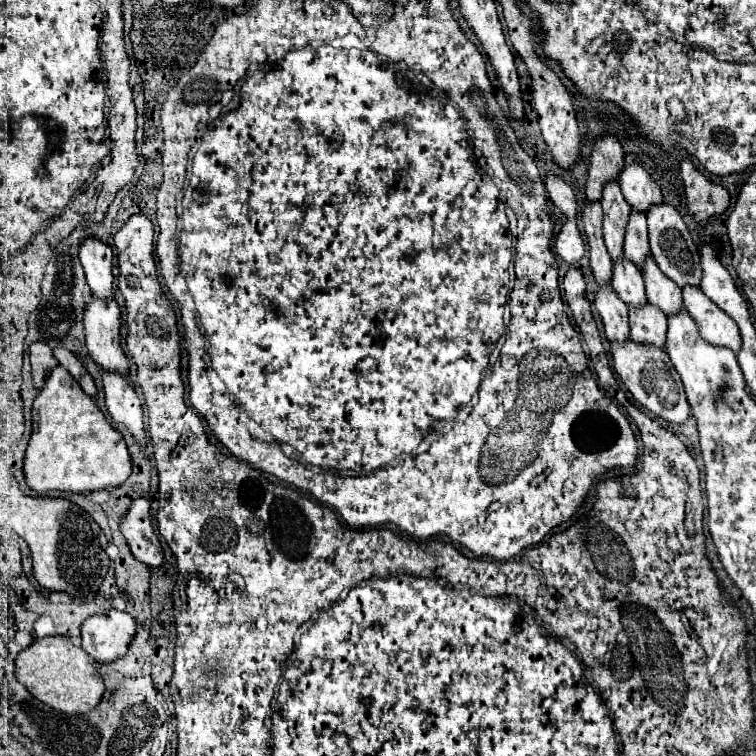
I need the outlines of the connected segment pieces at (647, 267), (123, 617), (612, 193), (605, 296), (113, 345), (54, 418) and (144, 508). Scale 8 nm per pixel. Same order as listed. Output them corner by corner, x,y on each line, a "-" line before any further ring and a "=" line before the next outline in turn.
648,257
644,265
640,267
644,285
646,285
646,297
652,305
660,307
666,315
676,313
682,305
682,289
674,285
672,279
668,279
664,273
660,273
656,261
=
116,609
88,617
82,623
82,649
98,663
108,663
122,657
136,631
134,619
=
616,181
604,183
602,189
602,209
604,209
604,241
608,247
608,253
612,261
618,261
622,255
622,241
624,241
624,225
630,215
630,205
624,201
624,195
620,193
620,187
=
598,285
594,305
598,309
598,315
604,323
604,333
610,341
626,341
628,335
628,307
620,297
616,297
616,291
612,285
=
92,295
86,301
84,333
88,353
102,369
128,373
128,359
120,347
120,309
114,299
=
58,365
56,369
52,369
50,377
46,379
46,385
32,403
32,435
24,457
26,485
34,489
38,495
46,495
48,491
86,493
96,489
118,487
130,477
130,473
132,473
132,461
124,435
106,421
102,411
96,407
94,399
80,389
76,379
64,367
=
138,497
130,503
128,511
120,519
120,531
130,545
136,559
150,567
162,565
162,547
154,533
152,519
148,515
150,503
146,497

